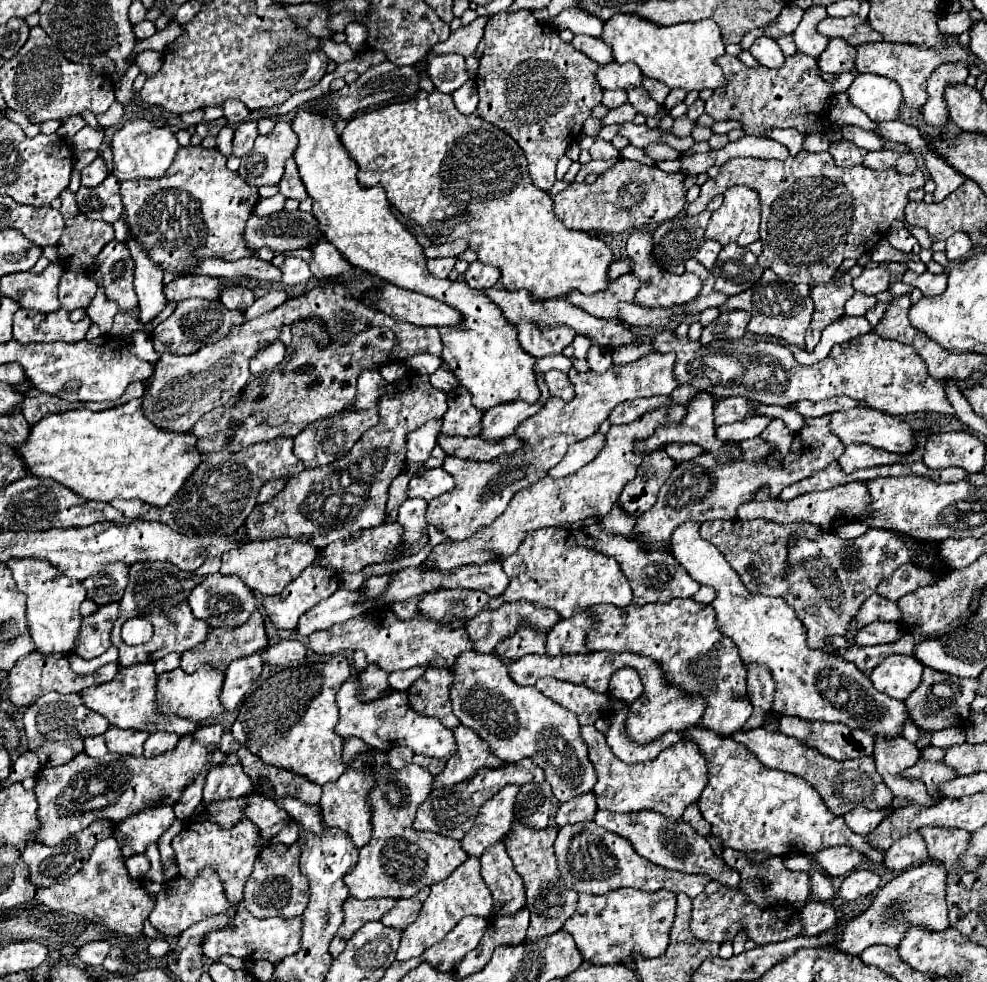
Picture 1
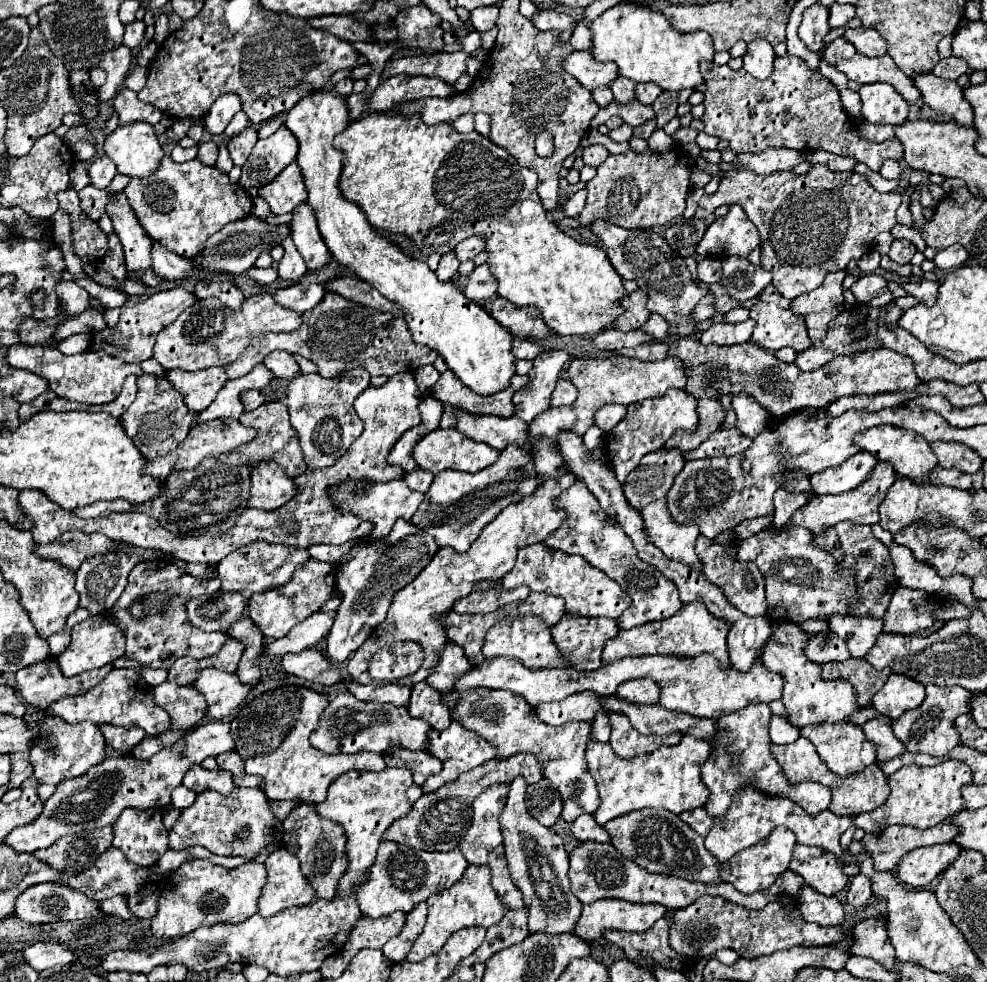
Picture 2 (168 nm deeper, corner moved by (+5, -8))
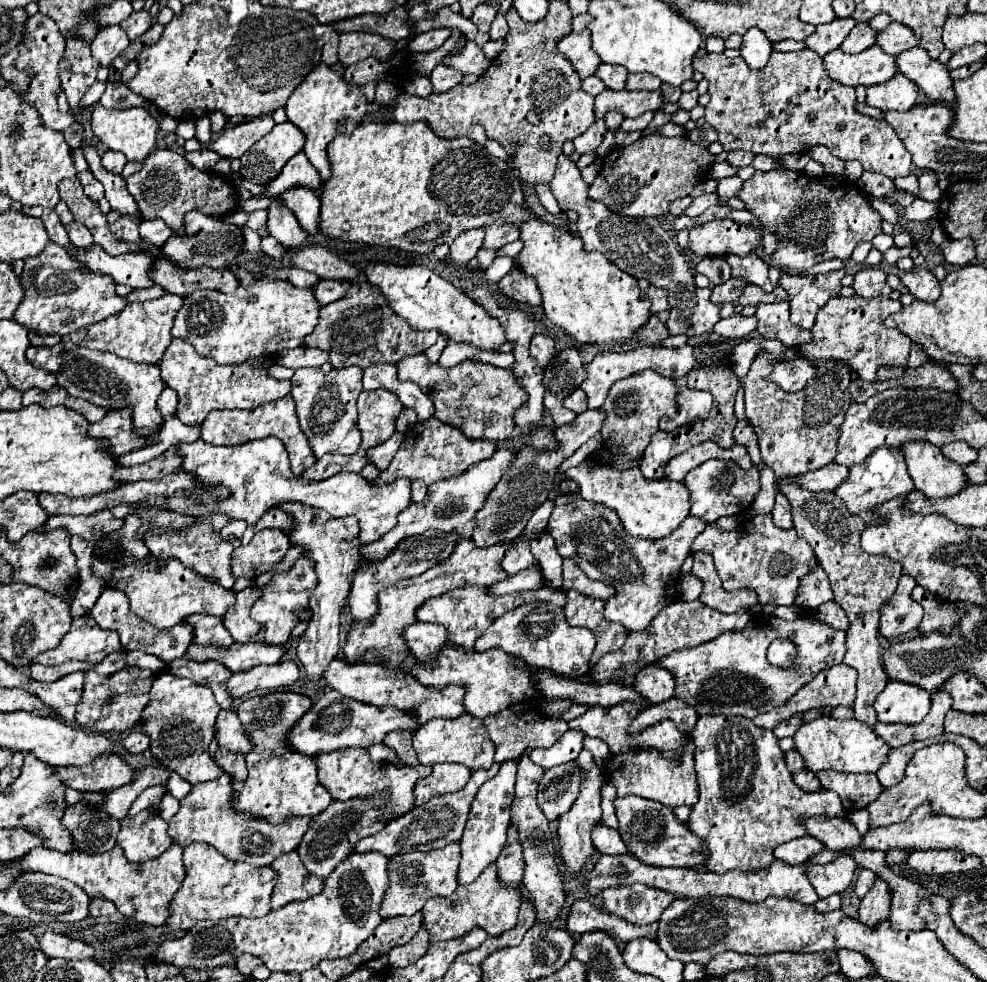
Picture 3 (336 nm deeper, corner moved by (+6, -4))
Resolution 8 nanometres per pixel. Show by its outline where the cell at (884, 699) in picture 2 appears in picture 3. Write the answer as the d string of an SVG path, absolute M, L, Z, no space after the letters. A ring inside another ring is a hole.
M890 680L878 694L874 710L880 722L916 724L930 712L930 694L920 686Z

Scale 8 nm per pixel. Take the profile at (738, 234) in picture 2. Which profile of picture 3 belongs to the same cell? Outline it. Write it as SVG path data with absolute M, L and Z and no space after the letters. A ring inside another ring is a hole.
M712 220L690 230L690 250L698 256L746 256L762 240L762 228L748 228L734 220Z

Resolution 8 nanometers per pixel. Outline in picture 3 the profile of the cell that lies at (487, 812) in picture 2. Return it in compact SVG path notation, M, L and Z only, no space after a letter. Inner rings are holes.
M508 760L500 766L500 772L494 778L490 778L480 786L470 808L464 836L460 840L460 848L462 848L462 862L458 870L460 884L468 884L470 880L476 880L478 874L498 858L502 846L506 844L506 830L510 826L510 804L514 798L514 778L516 778L516 762Z

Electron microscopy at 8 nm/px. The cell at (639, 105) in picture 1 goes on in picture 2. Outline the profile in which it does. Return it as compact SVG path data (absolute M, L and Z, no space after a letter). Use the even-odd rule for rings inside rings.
M625 76L615 78L609 84L609 88L611 88L613 96L615 96L615 102L619 102L619 104L629 104L635 98L635 82L625 78Z

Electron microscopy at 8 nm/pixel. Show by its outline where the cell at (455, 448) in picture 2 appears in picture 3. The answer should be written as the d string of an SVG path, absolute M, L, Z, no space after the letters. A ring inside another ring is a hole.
M430 418L428 422L416 424L406 432L400 452L394 456L392 464L384 472L380 472L374 484L386 484L386 482L392 482L394 478L410 478L410 480L420 478L430 486L438 480L460 476L464 470L468 470L468 466L490 458L494 452L496 452L496 442L468 440L464 432L460 432L458 428L444 424L436 418Z

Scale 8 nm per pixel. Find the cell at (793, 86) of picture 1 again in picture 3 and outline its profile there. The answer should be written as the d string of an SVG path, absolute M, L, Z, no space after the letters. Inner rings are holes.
M808 48L800 52L772 52L768 64L762 70L752 70L740 56L730 60L724 54L706 54L702 58L696 58L692 64L694 70L702 72L710 84L710 102L706 106L704 120L718 132L718 142L726 152L740 148L752 154L782 156L808 152L812 146L822 144L842 160L860 160L868 172L878 172L888 178L910 174L912 158L908 156L902 140L898 140L890 124L856 112L854 88L836 84L836 80L824 72L824 62L816 52Z

